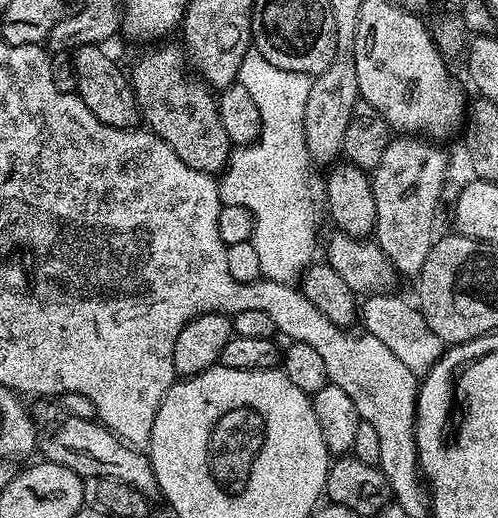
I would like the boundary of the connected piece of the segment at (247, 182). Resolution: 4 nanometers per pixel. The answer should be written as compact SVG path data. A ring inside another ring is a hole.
M249 49L239 66L237 81L245 85L249 97L253 97L257 105L257 113L261 113L261 133L255 142L244 143L232 150L226 167L217 179L219 202L222 206L243 206L251 212L253 225L249 241L253 249L257 249L257 257L261 260L262 278L294 284L316 258L315 211L311 208L313 160L305 145L305 105L309 102L312 76L277 69L277 65L269 65L259 51Z

